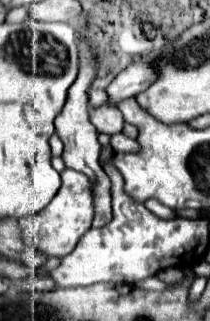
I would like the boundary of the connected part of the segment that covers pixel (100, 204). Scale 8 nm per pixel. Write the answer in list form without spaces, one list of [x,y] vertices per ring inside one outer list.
[[[78,40],[78,46],[80,46],[80,72],[78,72],[78,78],[76,82],[70,86],[68,90],[68,100],[60,112],[60,116],[56,118],[56,134],[62,138],[64,142],[64,162],[68,168],[76,170],[76,172],[82,172],[88,176],[88,180],[92,182],[92,196],[94,196],[94,222],[92,222],[92,228],[98,228],[106,222],[110,222],[112,218],[112,206],[110,206],[110,178],[106,176],[106,172],[102,170],[100,166],[100,142],[98,142],[98,130],[94,130],[90,118],[88,118],[88,86],[94,78],[94,68],[92,68],[92,50],[90,46],[84,42],[84,40]]]

